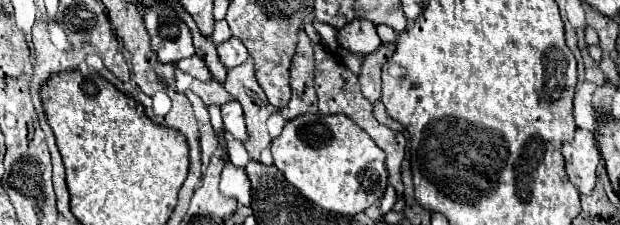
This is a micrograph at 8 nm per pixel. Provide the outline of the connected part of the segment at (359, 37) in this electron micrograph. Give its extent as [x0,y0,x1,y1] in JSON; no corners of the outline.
[336,18,380,54]

